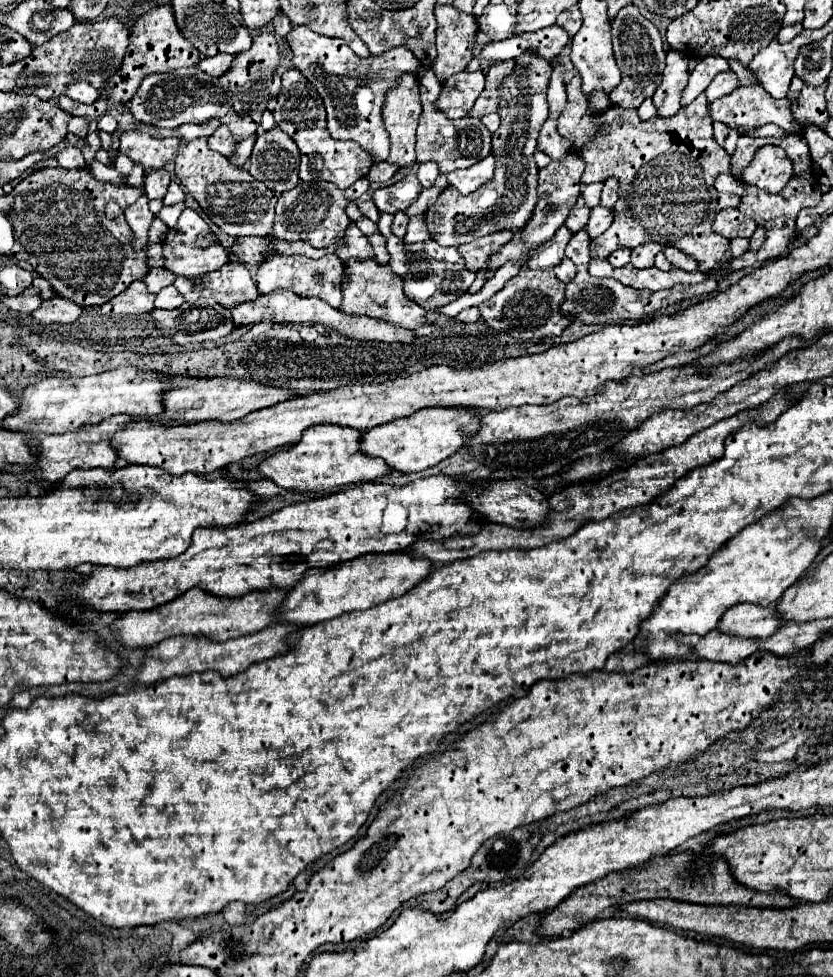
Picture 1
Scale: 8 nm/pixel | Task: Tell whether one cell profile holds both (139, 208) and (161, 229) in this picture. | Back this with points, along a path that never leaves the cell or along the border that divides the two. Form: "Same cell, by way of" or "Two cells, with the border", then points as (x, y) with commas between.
Two cells, with the border (149, 244), (148, 231), (151, 227), (154, 216)

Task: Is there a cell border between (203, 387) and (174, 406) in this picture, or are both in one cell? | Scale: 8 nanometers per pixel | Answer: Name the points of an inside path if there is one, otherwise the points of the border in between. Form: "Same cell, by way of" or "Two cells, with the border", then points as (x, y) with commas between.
Same cell, by way of (190, 401)

